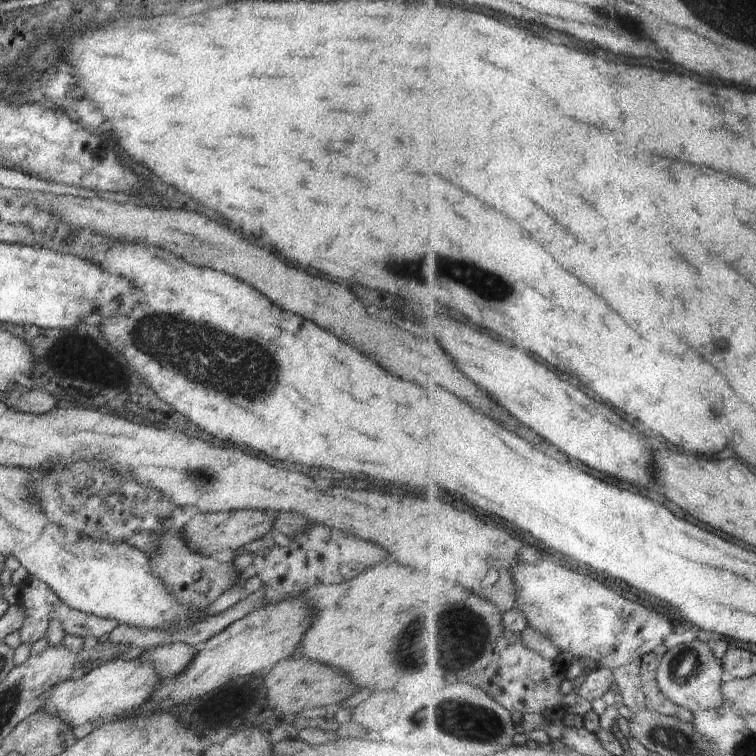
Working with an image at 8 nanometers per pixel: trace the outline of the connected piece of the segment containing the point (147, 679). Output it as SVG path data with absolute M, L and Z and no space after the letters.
M139 658L108 661L74 679L52 686L48 692L44 692L44 704L40 710L50 716L59 716L64 724L72 728L90 724L98 718L103 722L106 718L131 712L147 703L160 681L152 664L142 662Z

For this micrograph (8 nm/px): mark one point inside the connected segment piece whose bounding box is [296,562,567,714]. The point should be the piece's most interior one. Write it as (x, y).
(389, 622)

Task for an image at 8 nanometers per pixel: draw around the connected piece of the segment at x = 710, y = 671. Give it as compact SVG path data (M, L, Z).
M675 642L669 651L660 660L658 666L658 684L662 692L676 704L690 709L692 712L704 712L705 710L722 710L726 696L724 696L724 681L727 679L727 669L724 668L724 660L714 656L714 650L706 642L692 642L682 644Z

